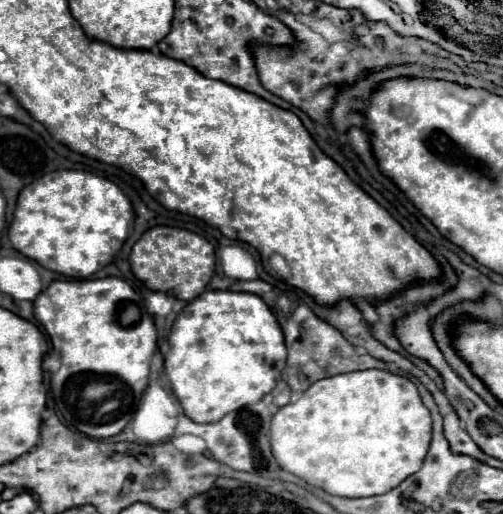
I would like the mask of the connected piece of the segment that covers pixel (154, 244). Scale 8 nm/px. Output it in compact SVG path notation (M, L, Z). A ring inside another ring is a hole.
M157 226L147 230L135 242L129 254L129 264L135 278L139 278L149 290L165 292L173 298L189 302L197 298L201 292L205 292L215 270L215 252L213 252L213 246L203 236L197 236L195 232L169 228L169 226ZM201 252L203 252L203 258L201 258ZM195 254L199 258L189 260L189 256L195 256Z

